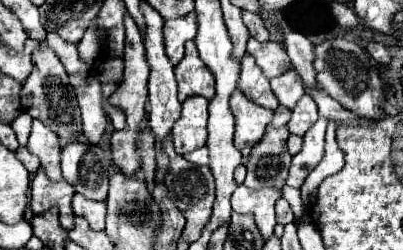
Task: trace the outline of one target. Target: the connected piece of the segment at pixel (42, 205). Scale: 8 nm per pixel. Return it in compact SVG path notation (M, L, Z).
M38 169L30 185L30 209L34 215L42 215L50 207L56 207L60 225L64 229L70 229L74 227L74 213L70 207L72 197L74 197L74 187L70 183L66 183L64 179L54 183L46 177L42 169Z

